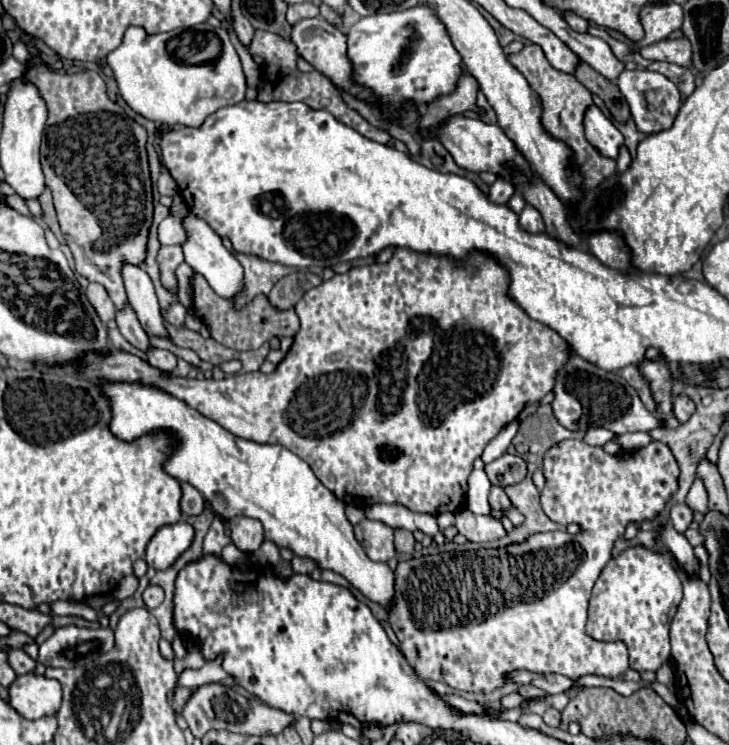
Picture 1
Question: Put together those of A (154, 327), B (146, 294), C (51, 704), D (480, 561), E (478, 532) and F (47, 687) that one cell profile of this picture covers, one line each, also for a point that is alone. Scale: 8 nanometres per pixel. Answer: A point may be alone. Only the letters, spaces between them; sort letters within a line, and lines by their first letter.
A B
C F
D
E

